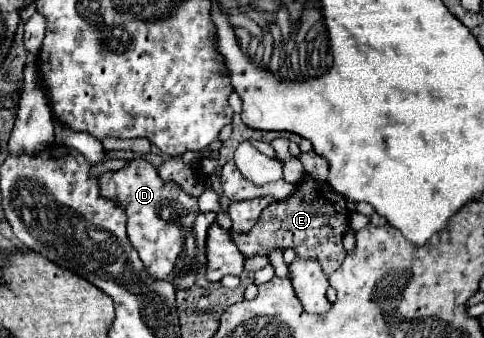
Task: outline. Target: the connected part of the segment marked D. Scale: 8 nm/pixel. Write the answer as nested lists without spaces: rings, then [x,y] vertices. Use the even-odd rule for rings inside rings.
[[[135,159],[119,171],[97,177],[99,191],[123,207],[127,215],[127,237],[137,249],[147,273],[153,279],[171,281],[177,289],[191,289],[197,279],[195,269],[207,265],[207,231],[217,221],[217,213],[201,213],[197,197],[185,193],[177,183],[163,181],[157,169],[145,159]]]

